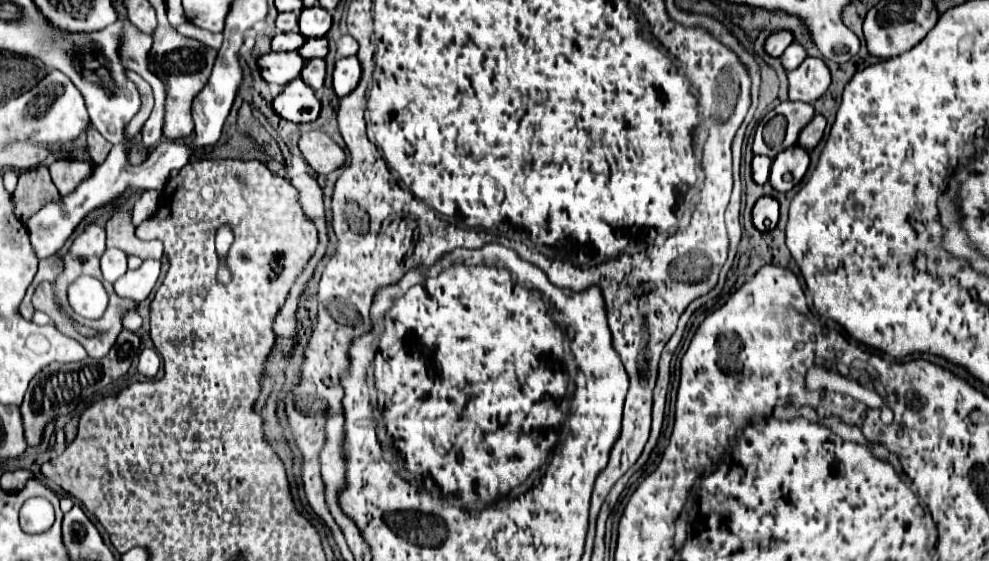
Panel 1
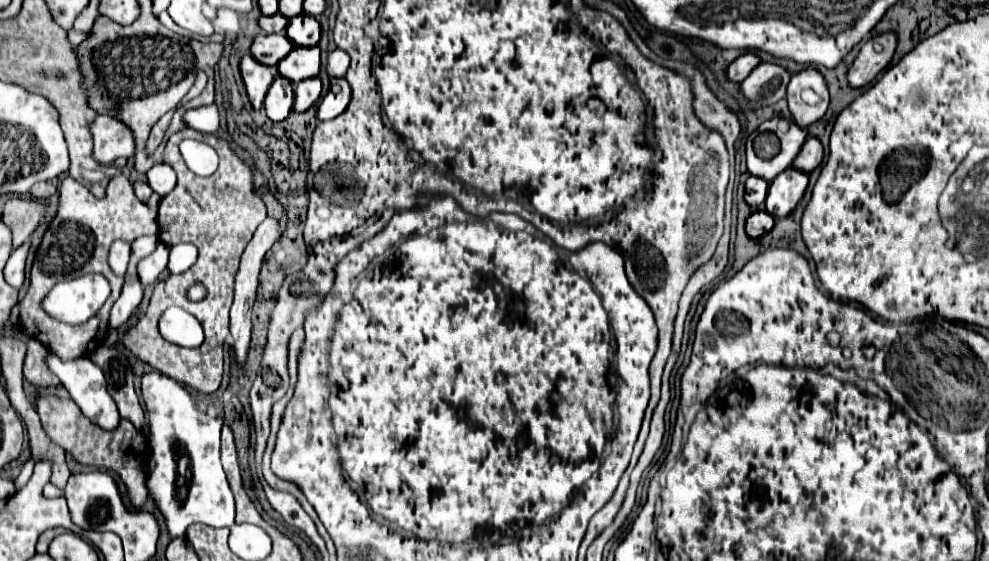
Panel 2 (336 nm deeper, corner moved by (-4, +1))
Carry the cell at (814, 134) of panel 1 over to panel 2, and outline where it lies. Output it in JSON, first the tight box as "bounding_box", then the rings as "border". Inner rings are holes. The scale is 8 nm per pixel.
{"bounding_box":[793,138,823,174],"border":[[[807,138],[807,142],[803,144],[799,156],[793,160],[793,168],[801,170],[805,174],[813,172],[823,160],[823,146],[817,138]]]}

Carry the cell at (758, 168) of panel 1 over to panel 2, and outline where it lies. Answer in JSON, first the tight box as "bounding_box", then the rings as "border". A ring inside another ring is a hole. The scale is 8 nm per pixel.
{"bounding_box":[745,176,769,210],"border":[[[749,176],[747,184],[745,184],[745,202],[753,210],[761,208],[763,202],[765,202],[765,196],[767,196],[767,188],[769,188],[769,184],[765,180],[759,180],[755,176]]]}

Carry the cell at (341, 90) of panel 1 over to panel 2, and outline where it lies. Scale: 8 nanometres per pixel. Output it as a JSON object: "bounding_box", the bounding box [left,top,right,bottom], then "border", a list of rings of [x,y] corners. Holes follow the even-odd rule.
{"bounding_box":[317,78,351,120],"border":[[[331,78],[331,88],[327,96],[317,106],[317,118],[319,120],[333,120],[341,112],[345,112],[347,104],[351,100],[351,88],[345,78]]]}

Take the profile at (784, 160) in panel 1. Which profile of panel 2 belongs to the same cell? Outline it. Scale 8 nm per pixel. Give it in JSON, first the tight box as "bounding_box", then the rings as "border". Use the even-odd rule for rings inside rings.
{"bounding_box":[765,168,807,218],"border":[[[787,168],[787,172],[781,172],[771,184],[765,200],[765,210],[771,212],[775,218],[789,216],[799,200],[805,194],[807,188],[807,174],[797,172],[795,168]]]}

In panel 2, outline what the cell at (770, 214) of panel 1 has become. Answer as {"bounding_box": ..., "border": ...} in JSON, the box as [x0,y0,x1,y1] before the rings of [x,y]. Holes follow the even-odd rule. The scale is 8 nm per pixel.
{"bounding_box":[747,210,773,238],"border":[[[753,210],[751,216],[747,218],[747,236],[749,238],[761,238],[769,234],[773,228],[773,216],[765,210]]]}

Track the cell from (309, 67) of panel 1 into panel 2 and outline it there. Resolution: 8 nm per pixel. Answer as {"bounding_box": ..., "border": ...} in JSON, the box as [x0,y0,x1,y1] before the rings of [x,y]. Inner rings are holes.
{"bounding_box":[293,78,321,112],"border":[[[311,78],[295,84],[295,100],[293,100],[293,112],[305,112],[309,106],[317,102],[321,94],[321,80]]]}

